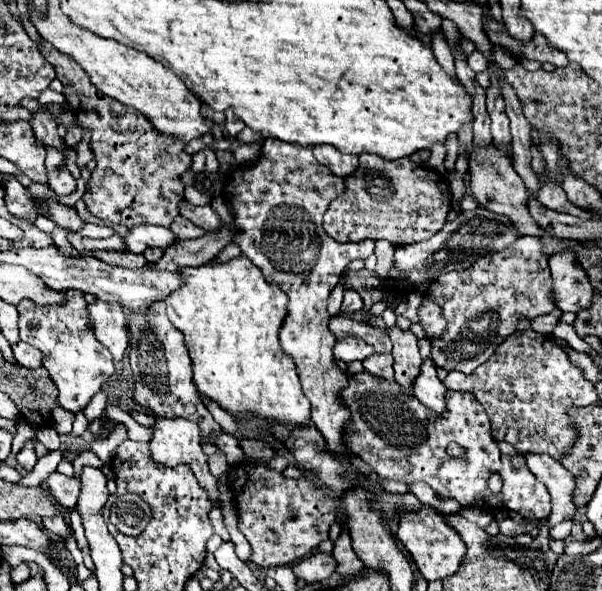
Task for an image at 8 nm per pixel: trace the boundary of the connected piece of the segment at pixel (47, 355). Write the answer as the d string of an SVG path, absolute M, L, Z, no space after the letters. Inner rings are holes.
M65 290L63 296L65 304L45 308L37 306L33 300L21 300L17 304L19 340L43 352L43 366L59 390L59 404L65 410L77 412L87 406L91 396L99 392L113 374L113 356L107 352L107 348L103 348L89 326L87 302L83 300L85 294L79 290Z

